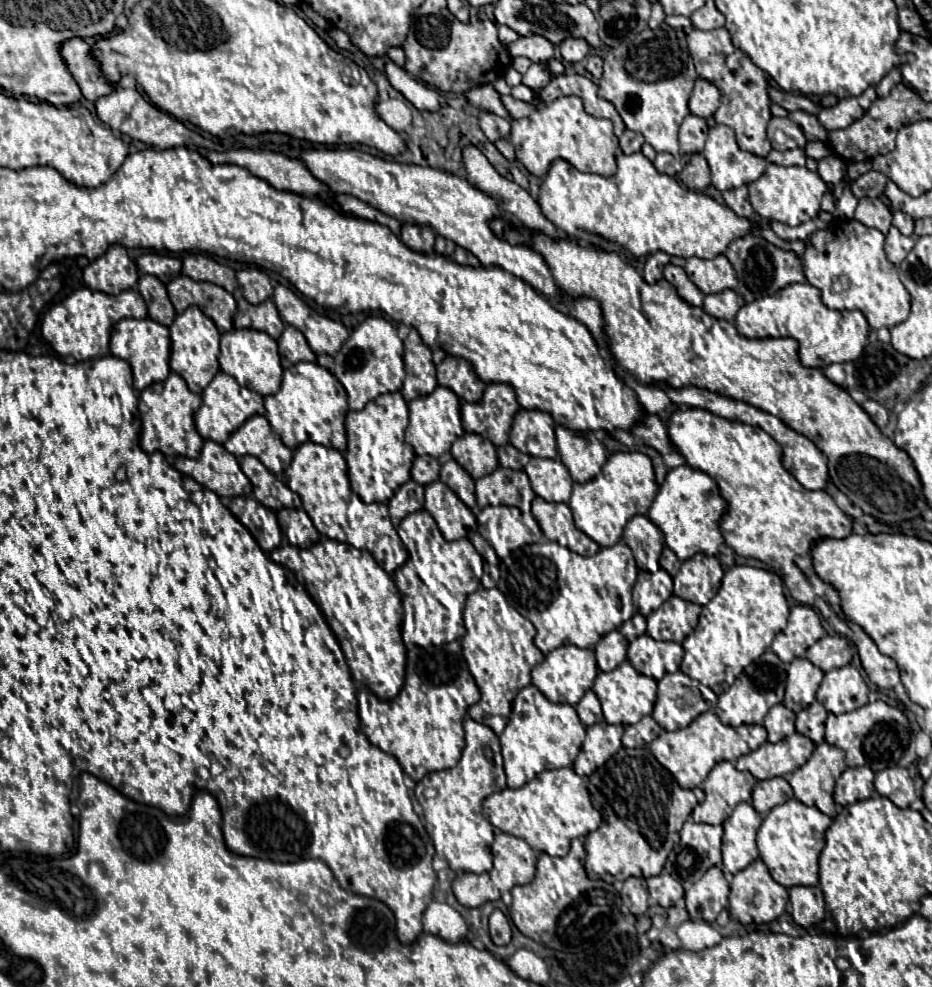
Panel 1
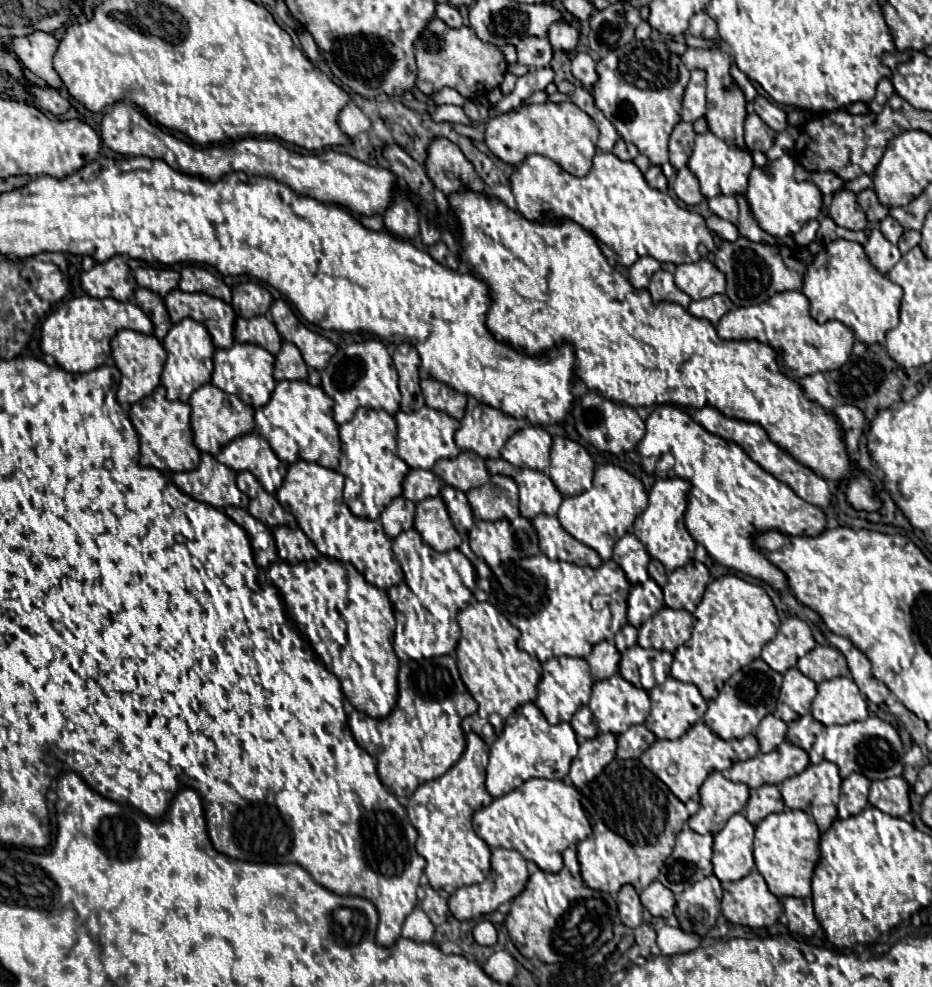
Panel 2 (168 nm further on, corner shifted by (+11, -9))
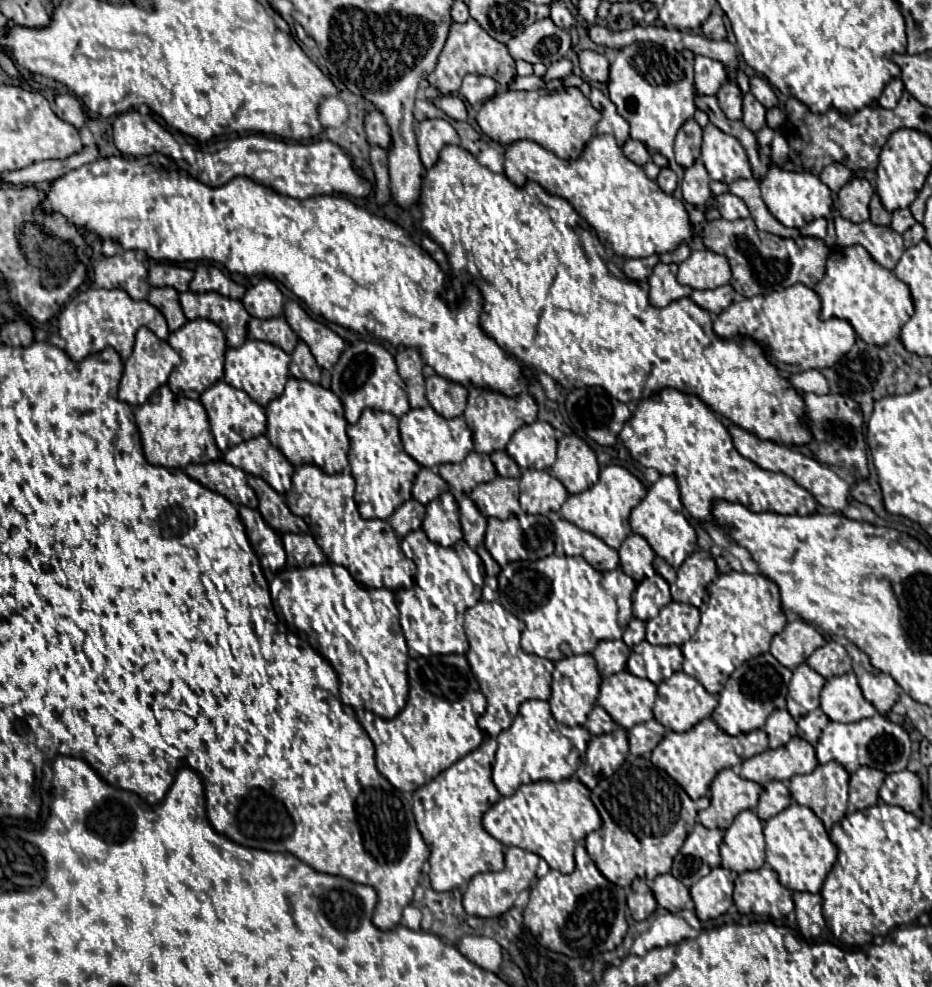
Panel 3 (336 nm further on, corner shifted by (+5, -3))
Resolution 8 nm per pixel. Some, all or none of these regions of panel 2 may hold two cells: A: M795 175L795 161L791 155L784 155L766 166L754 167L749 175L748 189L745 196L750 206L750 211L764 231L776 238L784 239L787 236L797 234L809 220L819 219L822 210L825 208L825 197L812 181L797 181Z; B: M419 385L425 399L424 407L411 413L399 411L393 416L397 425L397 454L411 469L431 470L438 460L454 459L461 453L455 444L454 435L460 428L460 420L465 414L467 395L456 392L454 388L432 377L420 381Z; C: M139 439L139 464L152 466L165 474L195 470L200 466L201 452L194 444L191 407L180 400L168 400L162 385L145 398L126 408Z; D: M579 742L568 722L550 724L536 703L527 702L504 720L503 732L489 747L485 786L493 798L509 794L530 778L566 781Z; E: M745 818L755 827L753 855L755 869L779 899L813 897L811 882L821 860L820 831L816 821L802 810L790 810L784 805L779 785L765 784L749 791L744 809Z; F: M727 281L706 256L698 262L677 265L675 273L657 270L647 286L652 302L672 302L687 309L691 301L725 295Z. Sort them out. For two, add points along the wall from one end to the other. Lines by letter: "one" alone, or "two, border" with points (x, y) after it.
A: one
B: two, border (424, 405), (444, 411), (459, 421)
C: one
D: one
E: two, border (786, 808), (779, 812), (770, 813), (755, 827)
F: two, border (673, 273), (674, 282), (691, 300)

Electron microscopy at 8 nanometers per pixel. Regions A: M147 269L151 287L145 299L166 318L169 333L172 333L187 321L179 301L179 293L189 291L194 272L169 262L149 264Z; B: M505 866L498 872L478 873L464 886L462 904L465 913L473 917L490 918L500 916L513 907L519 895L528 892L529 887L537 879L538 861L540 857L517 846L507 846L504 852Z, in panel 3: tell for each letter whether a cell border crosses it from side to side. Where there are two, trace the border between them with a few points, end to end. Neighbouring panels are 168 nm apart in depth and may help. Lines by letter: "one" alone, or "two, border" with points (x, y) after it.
A: two, border (151, 287), (173, 287), (178, 293)
B: one

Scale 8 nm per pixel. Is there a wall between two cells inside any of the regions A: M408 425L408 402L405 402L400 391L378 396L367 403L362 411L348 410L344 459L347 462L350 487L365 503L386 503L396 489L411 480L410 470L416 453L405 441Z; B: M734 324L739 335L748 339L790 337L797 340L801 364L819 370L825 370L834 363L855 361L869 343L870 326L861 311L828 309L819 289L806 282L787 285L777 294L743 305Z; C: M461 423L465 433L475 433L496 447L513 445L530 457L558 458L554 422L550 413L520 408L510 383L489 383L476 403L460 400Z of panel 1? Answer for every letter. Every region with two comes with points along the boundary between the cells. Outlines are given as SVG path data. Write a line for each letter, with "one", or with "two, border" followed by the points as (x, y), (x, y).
A: one
B: one
C: two, border (519, 407), (512, 416), (509, 430), (510, 443)

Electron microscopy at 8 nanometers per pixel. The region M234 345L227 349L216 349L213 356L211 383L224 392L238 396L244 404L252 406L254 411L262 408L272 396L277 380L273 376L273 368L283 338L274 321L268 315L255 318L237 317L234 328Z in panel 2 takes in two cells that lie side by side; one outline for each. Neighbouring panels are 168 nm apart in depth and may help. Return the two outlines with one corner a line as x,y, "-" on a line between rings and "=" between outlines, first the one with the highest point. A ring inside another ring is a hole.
268,315
255,316
255,318
249,319
237,317
234,338
235,342
261,346
273,355
279,353
283,342
274,321
=
235,342
227,349
216,349
213,356
211,383
224,392
238,396
244,404
252,406
254,411
262,408
272,396
277,380
273,376
276,357
256,344

